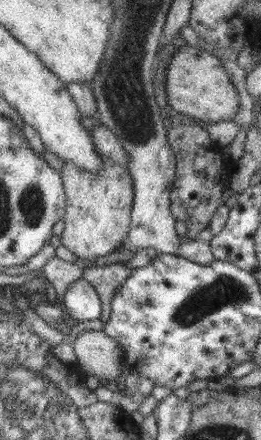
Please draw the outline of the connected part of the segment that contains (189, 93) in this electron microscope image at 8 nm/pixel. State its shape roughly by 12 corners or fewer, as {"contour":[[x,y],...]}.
{"contour":[[188,43],[166,67],[166,102],[232,120],[238,96],[215,55]]}

